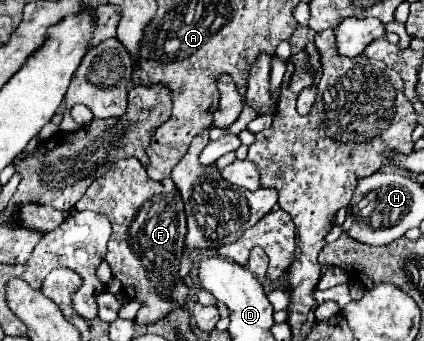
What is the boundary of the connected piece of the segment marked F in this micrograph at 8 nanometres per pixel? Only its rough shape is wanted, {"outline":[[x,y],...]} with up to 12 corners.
{"outline":[[136,159],[74,209],[110,221],[104,259],[138,325],[186,305],[186,217],[172,179]]}

